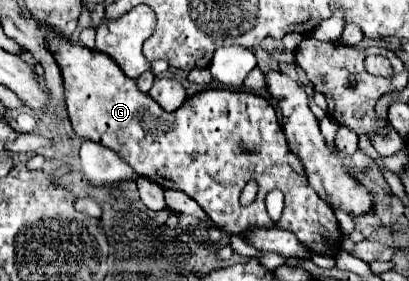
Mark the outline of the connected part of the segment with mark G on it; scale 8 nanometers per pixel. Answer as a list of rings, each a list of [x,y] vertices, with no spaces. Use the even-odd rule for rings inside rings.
[[[45,31],[45,41],[61,69],[69,119],[73,121],[73,129],[79,137],[103,143],[111,151],[119,153],[137,175],[151,179],[163,189],[181,189],[183,193],[191,195],[203,207],[207,217],[231,235],[241,235],[249,227],[279,227],[295,233],[295,237],[313,253],[323,253],[327,257],[339,255],[341,231],[335,213],[325,201],[319,199],[315,189],[307,187],[307,177],[303,173],[305,169],[297,155],[289,151],[287,139],[277,121],[277,113],[265,97],[245,91],[207,89],[189,97],[177,111],[167,113],[147,93],[141,93],[137,89],[137,83],[123,75],[119,65],[113,63],[113,59],[109,59],[107,55],[81,47],[79,43],[73,43],[65,37],[55,37],[55,33],[51,31]],[[253,179],[257,181],[255,201],[251,205],[239,205],[239,195],[243,187]],[[273,189],[279,189],[285,195],[285,209],[277,223],[271,221],[265,209],[265,195]]]

